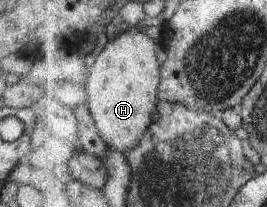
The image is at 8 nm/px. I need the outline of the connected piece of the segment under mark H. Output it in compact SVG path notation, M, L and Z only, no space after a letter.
M133 27L113 43L103 44L103 47L91 59L91 64L95 64L95 66L93 66L93 70L91 68L89 70L91 80L89 80L87 88L89 88L88 106L91 106L91 110L93 110L92 116L101 130L103 140L111 148L117 148L121 152L129 152L139 146L141 138L149 131L151 122L155 121L157 110L160 107L159 86L162 84L163 64L159 64L155 42L144 31Z

